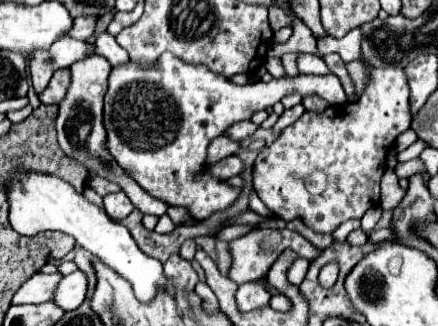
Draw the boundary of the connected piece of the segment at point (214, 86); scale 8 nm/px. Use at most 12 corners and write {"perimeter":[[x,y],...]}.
{"perimeter":[[164,52],[114,66],[108,152],[196,220],[240,196],[208,144],[290,92],[346,102],[334,74],[238,86]]}

